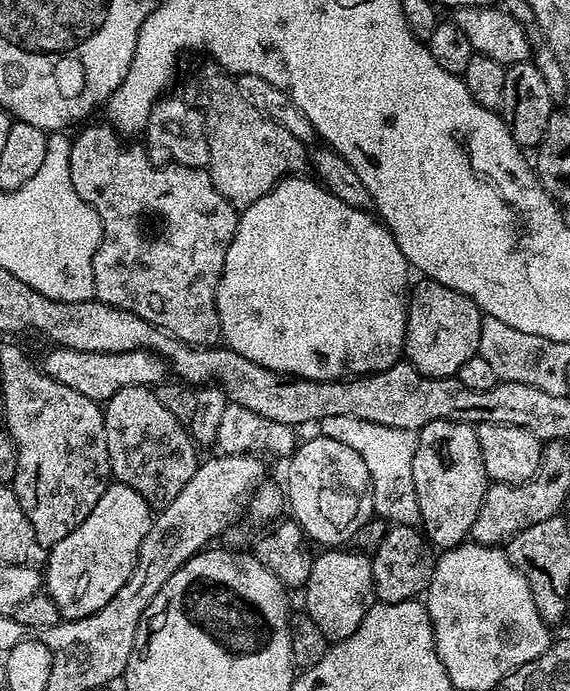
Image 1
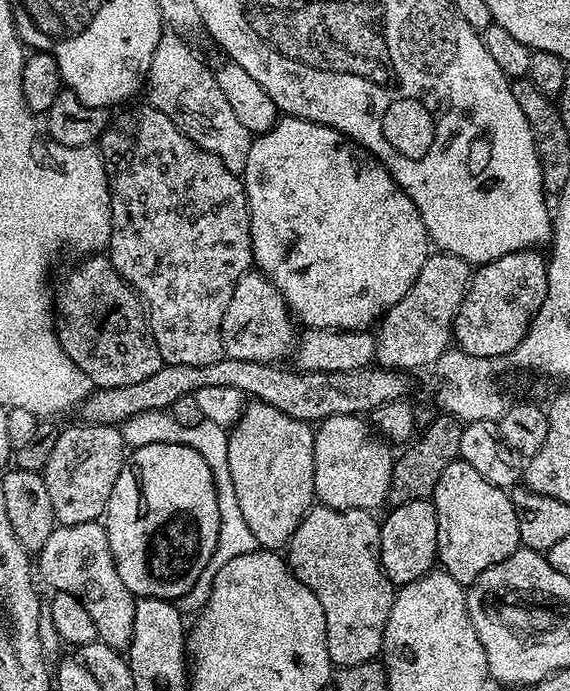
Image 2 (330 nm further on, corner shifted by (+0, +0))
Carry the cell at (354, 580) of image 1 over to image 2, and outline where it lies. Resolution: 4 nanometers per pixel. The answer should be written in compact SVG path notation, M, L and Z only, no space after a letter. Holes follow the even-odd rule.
M317 503L309 508L286 545L289 568L312 591L314 598L318 598L322 614L326 614L326 650L330 650L330 658L336 668L370 662L384 651L386 622L398 588L380 564L380 520L372 516L373 513L366 509L334 509Z

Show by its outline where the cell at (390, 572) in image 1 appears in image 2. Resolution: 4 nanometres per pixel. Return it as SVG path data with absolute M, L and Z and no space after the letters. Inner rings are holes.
M431 499L406 502L405 505L393 507L389 512L388 517L380 520L380 564L393 584L403 586L422 578L437 567L438 518Z

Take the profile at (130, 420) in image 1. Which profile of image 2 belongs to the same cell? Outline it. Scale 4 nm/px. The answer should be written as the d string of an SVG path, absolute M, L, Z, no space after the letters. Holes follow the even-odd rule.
M92 254L81 260L84 261L77 268L65 274L60 289L54 292L54 327L62 350L66 350L82 374L92 379L96 388L130 386L142 382L142 378L150 378L150 374L158 374L165 362L152 337L152 327L148 324L148 314L140 295L123 280L118 270L114 270L107 255Z

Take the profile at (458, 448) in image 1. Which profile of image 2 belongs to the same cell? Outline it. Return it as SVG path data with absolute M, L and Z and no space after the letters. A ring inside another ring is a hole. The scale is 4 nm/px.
M459 458L450 461L439 475L430 499L438 518L436 558L454 582L471 586L490 566L510 558L521 547L518 514L514 514L511 495L486 482L470 462Z

